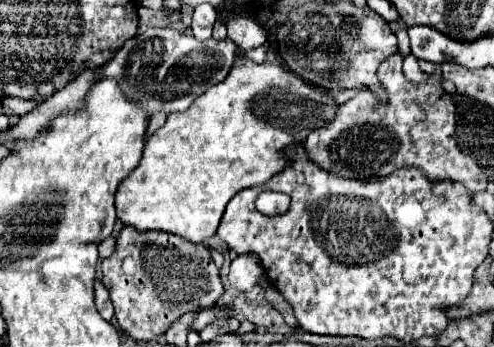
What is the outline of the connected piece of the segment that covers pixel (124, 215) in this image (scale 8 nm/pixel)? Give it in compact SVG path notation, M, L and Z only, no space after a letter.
M239 59L223 83L209 87L185 113L171 113L165 125L147 139L139 167L125 177L115 195L117 217L123 225L139 231L161 229L191 243L203 243L215 235L229 199L243 189L267 183L277 171L283 171L291 163L287 149L301 145L311 131L325 127L337 109L339 105L325 89L305 83L279 63L257 65L251 59Z

